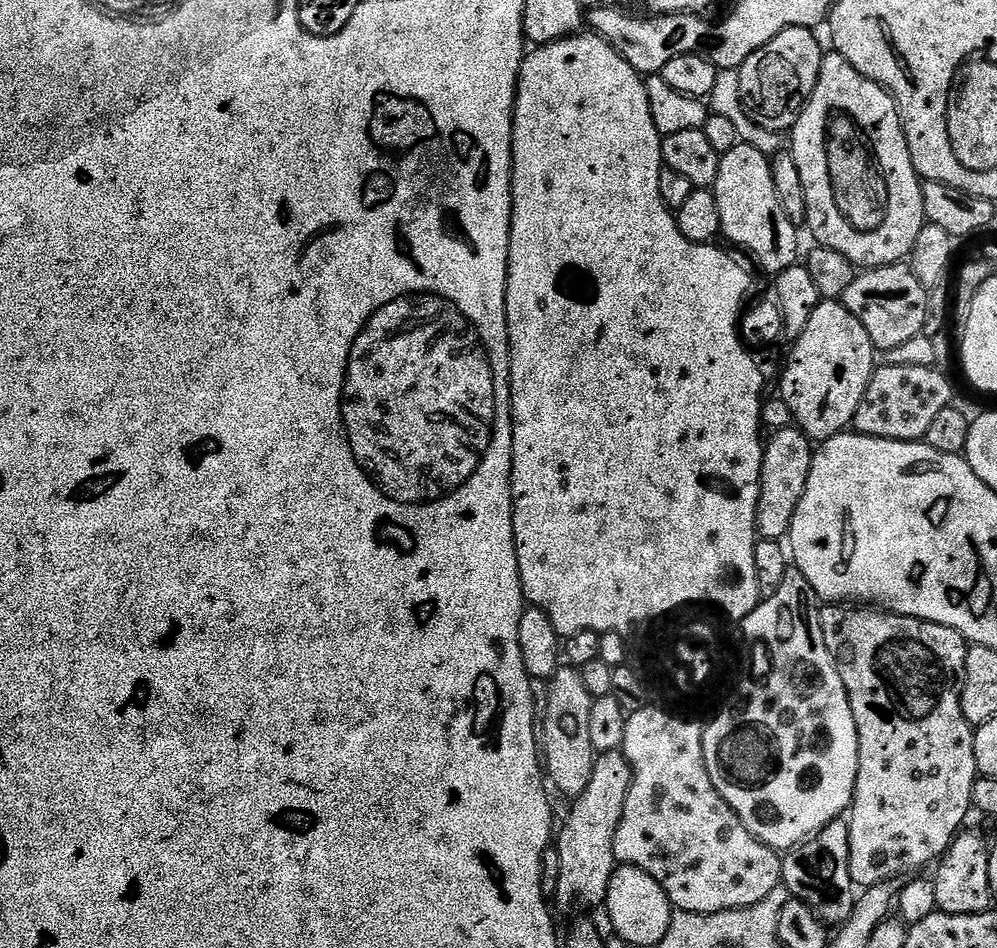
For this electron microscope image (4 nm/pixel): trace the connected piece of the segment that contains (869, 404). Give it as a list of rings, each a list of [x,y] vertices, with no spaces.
[[[881,363],[870,378],[870,386],[866,386],[862,406],[858,406],[858,414],[854,414],[851,427],[862,436],[923,441],[936,415],[953,403],[952,384],[938,369],[936,366]]]

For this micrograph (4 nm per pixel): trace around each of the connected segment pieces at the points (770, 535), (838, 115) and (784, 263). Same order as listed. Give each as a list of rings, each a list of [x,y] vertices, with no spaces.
[[[796,426],[784,428],[781,432],[772,432],[770,438],[772,441],[770,439],[767,441],[760,475],[756,530],[759,539],[783,541],[788,531],[792,529],[798,502],[802,502],[802,494],[810,478],[814,444]]]
[[[829,51],[824,57],[814,94],[790,130],[790,153],[805,190],[806,228],[812,231],[819,247],[846,254],[848,261],[860,270],[898,264],[911,257],[914,241],[926,221],[920,189],[922,181],[914,170],[914,162],[910,162],[896,99],[878,82],[858,74],[838,51]]]
[[[746,143],[734,146],[734,150],[721,155],[714,191],[718,202],[718,214],[722,214],[720,230],[723,239],[726,238],[730,243],[745,248],[766,271],[772,272],[771,274],[778,274],[797,263],[796,251],[800,248],[799,242],[796,241],[798,228],[797,225],[792,224],[786,210],[782,208],[782,202],[779,201],[778,192],[774,186],[772,160],[769,157],[764,156],[761,151]]]

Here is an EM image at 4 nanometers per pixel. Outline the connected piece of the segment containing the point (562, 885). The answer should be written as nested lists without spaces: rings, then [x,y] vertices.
[[[623,751],[599,753],[590,774],[590,786],[571,801],[572,809],[564,820],[564,829],[554,847],[558,854],[558,886],[555,903],[564,908],[592,910],[595,904],[603,905],[608,898],[612,872],[618,867],[614,858],[614,838],[622,822],[622,810],[626,806],[626,794],[630,794],[632,767]]]

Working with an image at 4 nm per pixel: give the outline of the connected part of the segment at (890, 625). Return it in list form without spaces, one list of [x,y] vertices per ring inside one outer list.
[[[825,603],[820,608],[820,621],[822,638],[826,638],[826,650],[830,650],[838,666],[842,686],[846,686],[846,694],[850,698],[850,710],[854,710],[854,722],[858,726],[858,778],[846,823],[850,838],[850,878],[857,889],[863,890],[900,878],[896,876],[907,877],[909,874],[919,873],[916,871],[926,867],[927,864],[935,865],[965,827],[964,819],[967,818],[968,812],[973,811],[972,795],[978,779],[974,762],[976,733],[973,724],[966,722],[966,714],[962,714],[962,686],[966,670],[966,654],[970,645],[961,632],[956,632],[952,628],[925,620],[915,620],[912,616],[893,616],[883,610],[861,610],[856,606]]]

